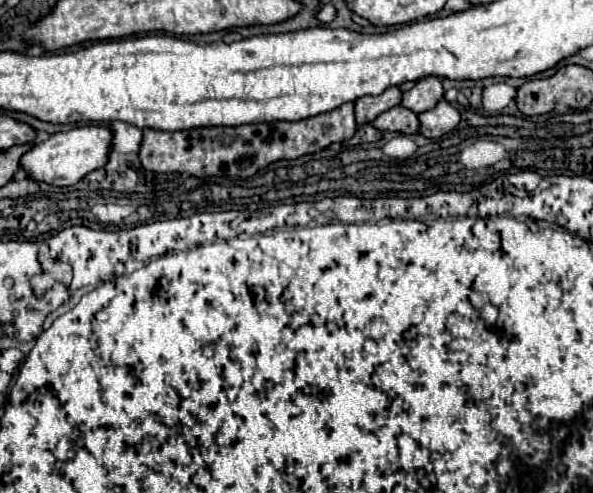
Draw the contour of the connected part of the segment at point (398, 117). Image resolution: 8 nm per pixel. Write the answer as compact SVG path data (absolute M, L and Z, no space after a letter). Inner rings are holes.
M395 106L391 110L385 110L373 120L373 126L379 130L389 132L401 132L401 134L417 134L419 132L419 118L405 106Z

